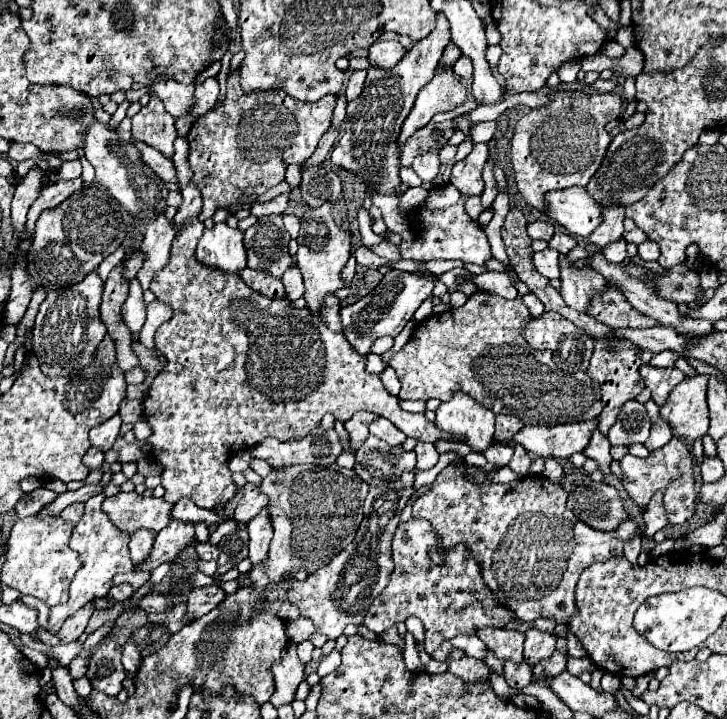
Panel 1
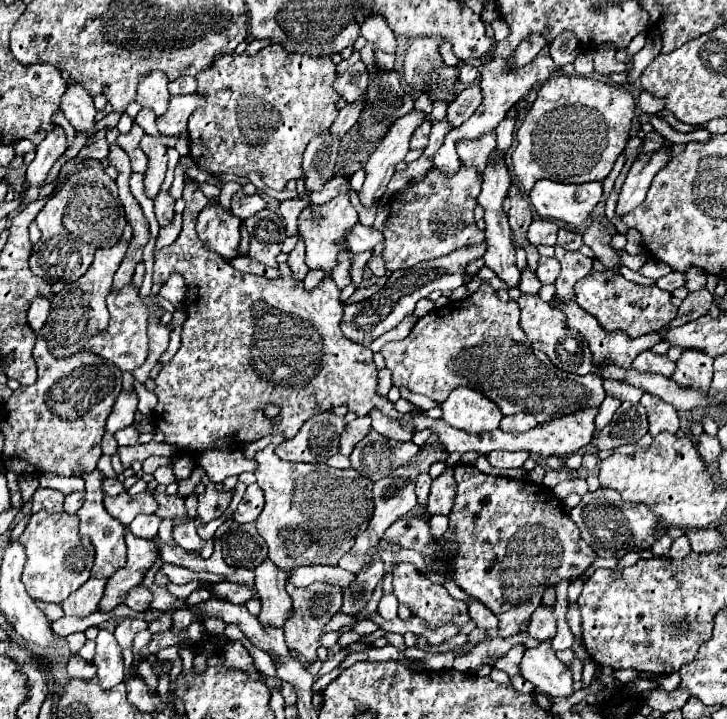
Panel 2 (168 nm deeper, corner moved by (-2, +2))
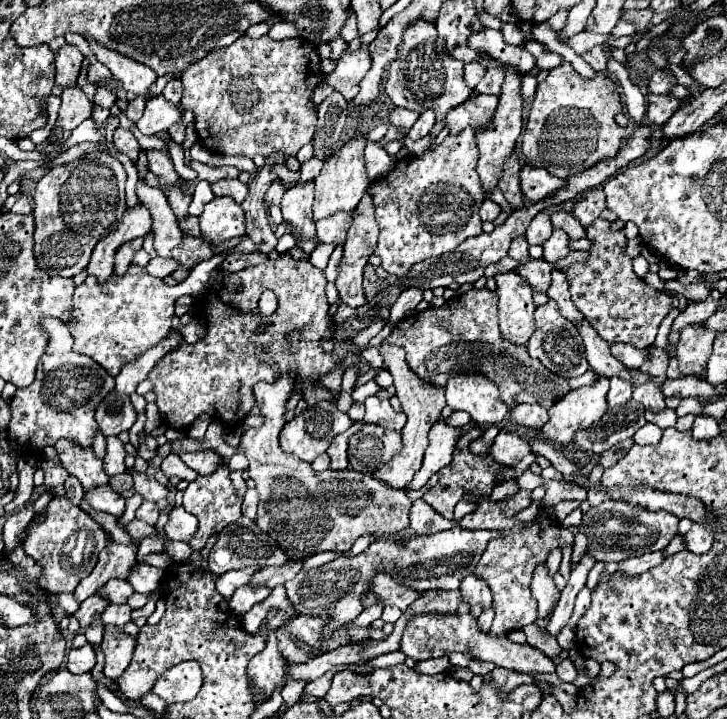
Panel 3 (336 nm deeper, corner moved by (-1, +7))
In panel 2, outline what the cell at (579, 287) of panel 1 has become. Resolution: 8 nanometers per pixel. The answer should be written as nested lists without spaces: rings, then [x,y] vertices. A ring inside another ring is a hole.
[[[555,246],[555,258],[561,264],[561,272],[559,272],[557,280],[555,280],[557,296],[563,298],[563,300],[573,298],[575,296],[573,294],[575,282],[593,272],[593,260],[583,256],[579,250],[571,252],[571,250],[565,250],[561,246]]]

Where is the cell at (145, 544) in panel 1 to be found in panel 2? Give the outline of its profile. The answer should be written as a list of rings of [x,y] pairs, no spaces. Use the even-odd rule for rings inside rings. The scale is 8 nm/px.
[[[139,514],[133,522],[131,522],[131,532],[135,536],[141,536],[141,538],[153,538],[157,536],[157,530],[159,530],[159,524],[161,524],[161,518],[155,516],[155,514]]]

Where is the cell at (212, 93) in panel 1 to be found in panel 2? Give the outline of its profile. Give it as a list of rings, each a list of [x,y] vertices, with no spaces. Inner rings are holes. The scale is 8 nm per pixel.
[[[187,94],[187,96],[173,96],[171,98],[171,106],[167,108],[167,112],[163,116],[157,118],[157,128],[161,134],[165,136],[175,136],[183,130],[187,130],[187,120],[193,114],[193,110],[197,110],[199,106],[203,106],[203,98],[199,98],[197,94]]]

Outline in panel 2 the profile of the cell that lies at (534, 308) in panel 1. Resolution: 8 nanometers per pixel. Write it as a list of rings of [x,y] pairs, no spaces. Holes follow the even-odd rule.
[[[525,266],[523,274],[521,274],[521,284],[519,284],[519,290],[521,290],[523,294],[537,294],[537,292],[539,292],[539,288],[541,288],[539,278],[535,276],[535,272],[531,272],[531,270]]]

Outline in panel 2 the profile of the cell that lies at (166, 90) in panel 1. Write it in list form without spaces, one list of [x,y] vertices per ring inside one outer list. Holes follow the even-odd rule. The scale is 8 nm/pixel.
[[[151,72],[141,78],[137,86],[137,102],[141,106],[151,108],[157,116],[167,110],[171,94],[167,92],[167,76],[163,72]]]

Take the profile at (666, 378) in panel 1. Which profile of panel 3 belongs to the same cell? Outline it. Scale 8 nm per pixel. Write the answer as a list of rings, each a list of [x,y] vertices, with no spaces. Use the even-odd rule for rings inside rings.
[[[618,343],[618,345],[610,345],[610,351],[614,353],[614,357],[618,357],[618,361],[622,361],[626,367],[642,367],[644,361],[648,361],[648,349],[636,349],[634,345],[626,345],[626,343]]]

